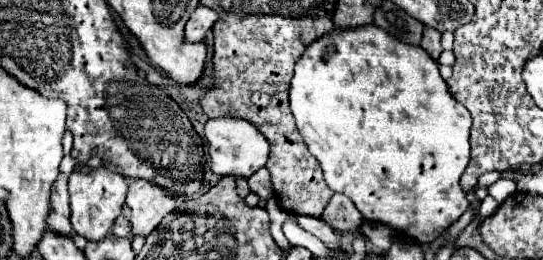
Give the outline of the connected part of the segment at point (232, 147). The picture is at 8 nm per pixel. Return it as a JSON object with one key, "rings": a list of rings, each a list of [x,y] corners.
{"rings":[[[239,117],[209,119],[205,123],[205,137],[209,143],[211,171],[215,171],[217,175],[241,175],[247,179],[267,163],[267,155],[269,155],[267,139],[253,127],[253,123],[245,119]]]}

